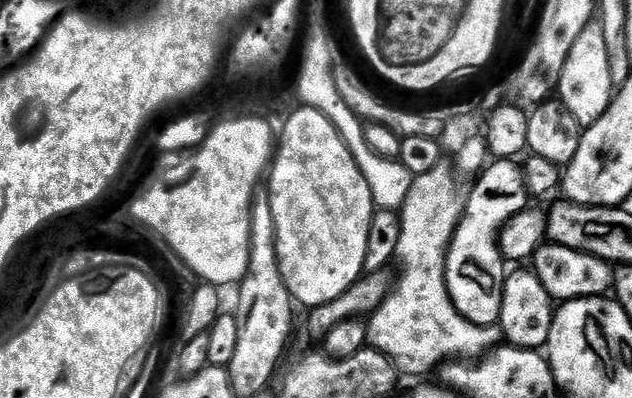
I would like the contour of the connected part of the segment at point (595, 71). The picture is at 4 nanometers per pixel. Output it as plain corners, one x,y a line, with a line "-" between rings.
600,22
588,23
583,33
579,33
575,45
571,45
571,53
567,53
567,61
563,65
563,73
555,91
559,102
568,109
571,117
575,117
575,121
579,121
583,129
590,127
595,121
599,121
599,117
603,117
603,113
607,113
615,94
615,76
611,73
607,37

